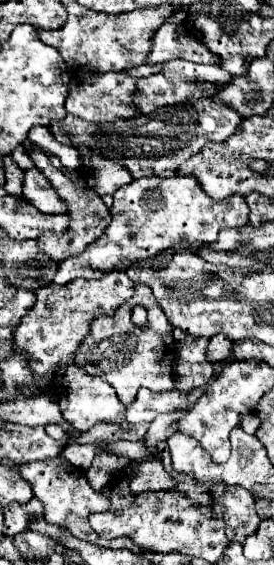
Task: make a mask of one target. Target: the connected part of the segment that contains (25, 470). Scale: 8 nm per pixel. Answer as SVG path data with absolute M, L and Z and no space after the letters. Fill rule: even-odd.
M54 459L54 461L34 461L34 463L26 463L26 465L20 465L18 467L20 475L32 485L32 491L34 491L34 497L38 497L44 505L46 505L46 521L52 523L52 525L62 525L66 527L74 537L82 539L82 531L88 531L88 539L92 539L96 545L102 545L102 547L114 547L112 543L114 541L106 541L102 537L98 537L90 523L88 523L88 515L90 513L107 511L110 506L110 500L107 496L94 491L80 469L72 467L70 463L64 463L60 459ZM60 465L58 473L56 473L56 467Z

